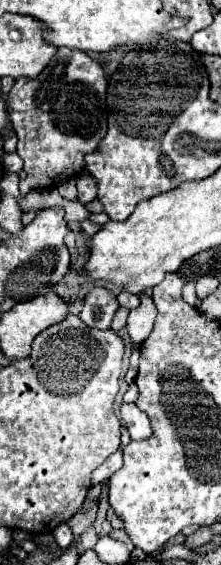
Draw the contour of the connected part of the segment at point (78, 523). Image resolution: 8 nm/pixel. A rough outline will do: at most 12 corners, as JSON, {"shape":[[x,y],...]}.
{"shape":[[86,502],[86,512],[68,520],[74,536],[82,536],[94,526],[98,504]]}

